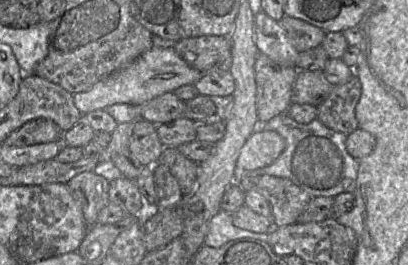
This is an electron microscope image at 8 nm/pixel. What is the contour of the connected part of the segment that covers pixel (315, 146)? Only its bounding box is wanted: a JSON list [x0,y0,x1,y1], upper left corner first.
[245,113,359,198]

